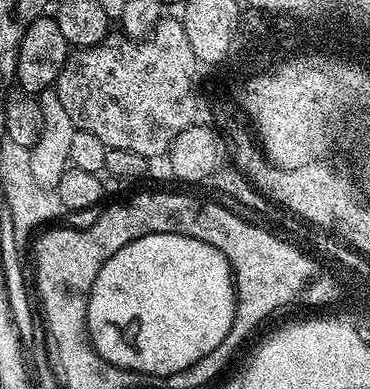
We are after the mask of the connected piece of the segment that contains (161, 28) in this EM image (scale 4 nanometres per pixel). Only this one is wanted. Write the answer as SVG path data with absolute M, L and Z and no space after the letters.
M164 17L143 40L127 39L120 33L106 37L95 46L77 48L66 59L54 90L67 110L75 130L95 134L108 149L131 150L147 159L169 152L173 141L197 120L199 101L191 96L194 77L200 64L189 44L188 35L179 18Z

